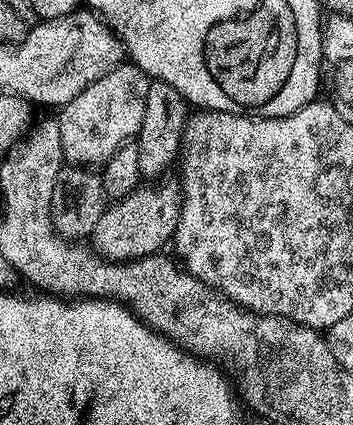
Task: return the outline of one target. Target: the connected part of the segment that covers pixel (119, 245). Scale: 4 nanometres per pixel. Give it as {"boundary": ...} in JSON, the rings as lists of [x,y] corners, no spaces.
{"boundary":[[[140,186],[130,195],[112,202],[104,211],[101,221],[97,221],[97,229],[89,237],[95,254],[106,259],[108,263],[129,263],[133,259],[160,254],[164,250],[163,246],[166,243],[168,246],[175,238],[180,192],[171,187],[163,187],[159,192],[155,192],[146,186]]]}

